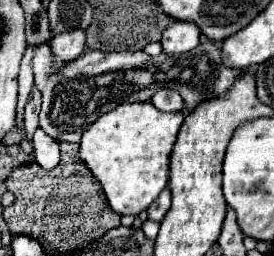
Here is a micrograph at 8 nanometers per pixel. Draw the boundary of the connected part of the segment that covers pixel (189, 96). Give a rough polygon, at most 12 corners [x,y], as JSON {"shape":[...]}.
{"shape":[[206,40],[182,56],[82,54],[32,70],[40,128],[78,142],[102,112],[172,88],[188,110],[240,76]]}

